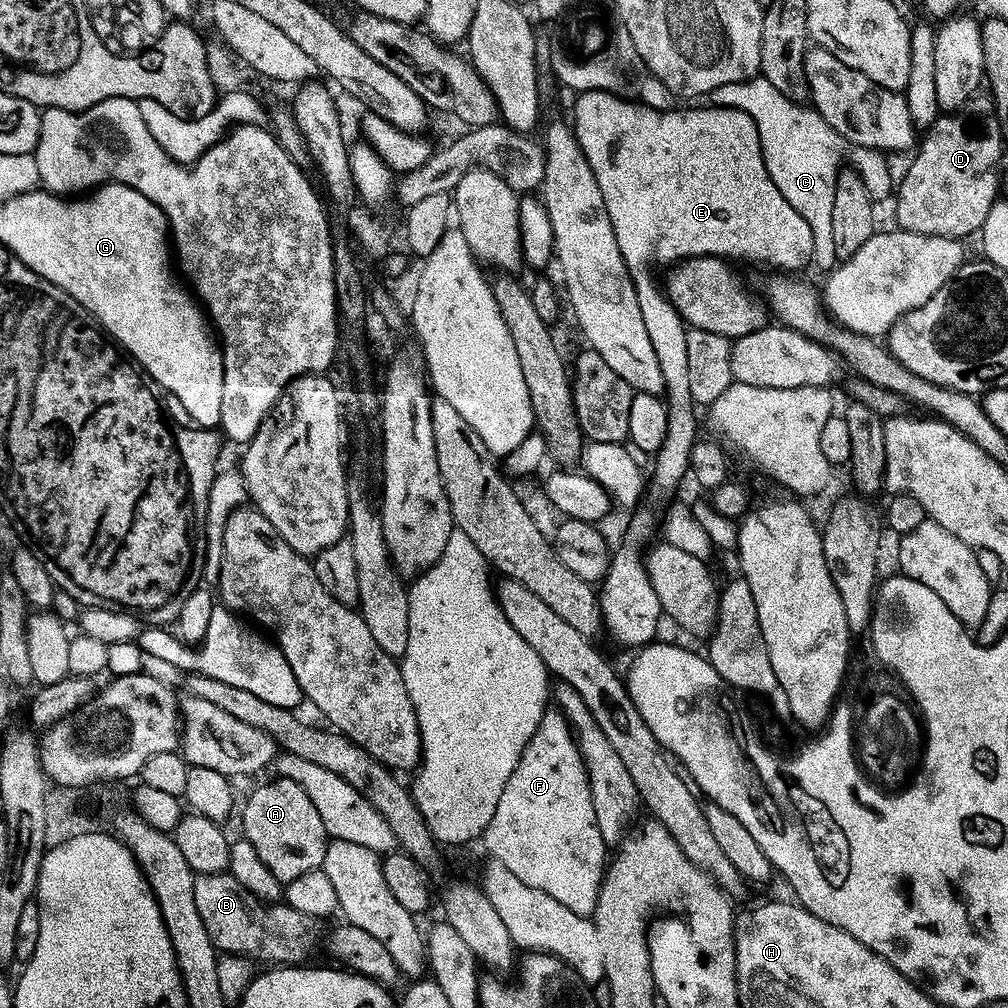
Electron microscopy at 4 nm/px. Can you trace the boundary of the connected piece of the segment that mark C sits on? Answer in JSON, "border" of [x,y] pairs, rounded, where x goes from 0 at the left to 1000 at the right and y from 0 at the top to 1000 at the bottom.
{"border":[[[757,77],[712,85],[702,92],[700,99],[707,107],[736,109],[748,117],[756,145],[756,157],[768,185],[772,185],[772,188],[776,188],[776,196],[780,196],[780,200],[784,200],[784,204],[788,204],[788,208],[800,216],[804,232],[808,232],[806,262],[816,268],[828,266],[831,251],[827,248],[827,188],[829,173],[835,166],[833,158],[837,150],[843,147],[841,140],[834,137],[831,129],[819,122],[809,107],[780,97],[776,89],[764,85],[764,81]]]}

